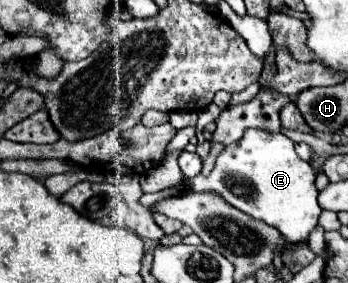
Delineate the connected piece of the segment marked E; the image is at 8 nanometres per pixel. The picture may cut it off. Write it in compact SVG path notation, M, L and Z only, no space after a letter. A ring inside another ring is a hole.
M248 128L238 144L226 146L208 176L194 176L190 180L182 180L177 187L167 188L156 193L144 193L140 203L151 208L154 202L184 191L214 192L220 194L228 204L238 210L258 218L274 228L290 242L308 240L310 232L318 226L318 216L322 208L318 206L318 190L314 184L314 168L304 162L296 150L294 142L280 132L266 132L260 128ZM242 180L242 184L238 184Z

